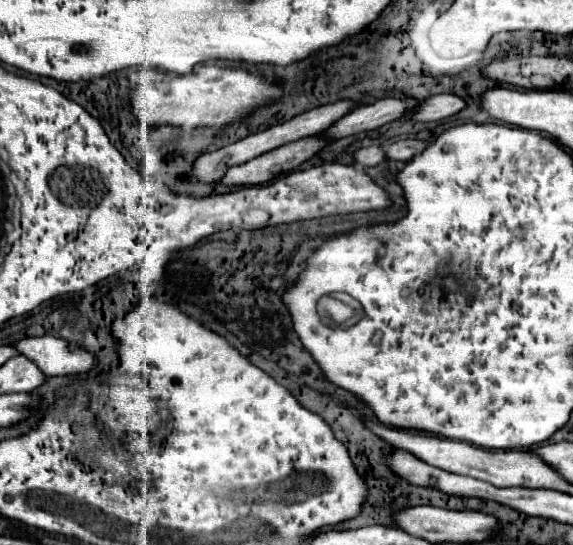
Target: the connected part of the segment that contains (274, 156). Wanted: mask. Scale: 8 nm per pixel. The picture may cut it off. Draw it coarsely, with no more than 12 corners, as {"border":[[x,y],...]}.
{"border":[[318,135],[230,167],[218,183],[268,183],[298,169],[328,141]]}

